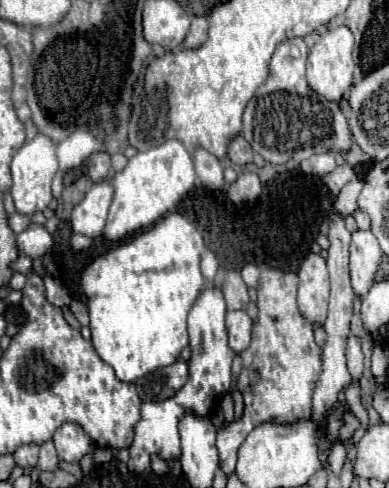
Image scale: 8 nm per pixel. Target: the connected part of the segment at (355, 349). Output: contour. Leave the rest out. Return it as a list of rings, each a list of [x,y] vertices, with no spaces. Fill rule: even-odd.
[[[351,338],[347,344],[347,366],[353,376],[353,382],[359,380],[363,372],[363,354],[361,354],[361,342],[357,338]]]

